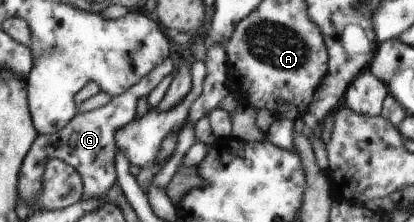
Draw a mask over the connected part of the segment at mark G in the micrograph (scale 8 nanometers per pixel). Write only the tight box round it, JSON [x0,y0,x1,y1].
[18,58,174,204]

